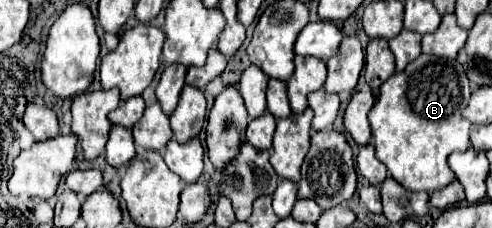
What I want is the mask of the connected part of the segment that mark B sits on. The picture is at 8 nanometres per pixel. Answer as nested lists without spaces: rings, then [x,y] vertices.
[[[420,55],[402,73],[394,73],[380,87],[380,97],[368,113],[372,129],[372,145],[376,159],[388,167],[394,181],[410,191],[432,191],[426,187],[446,187],[454,181],[452,169],[448,169],[448,155],[454,151],[466,151],[470,147],[470,121],[462,117],[470,99],[470,83],[456,59]]]

